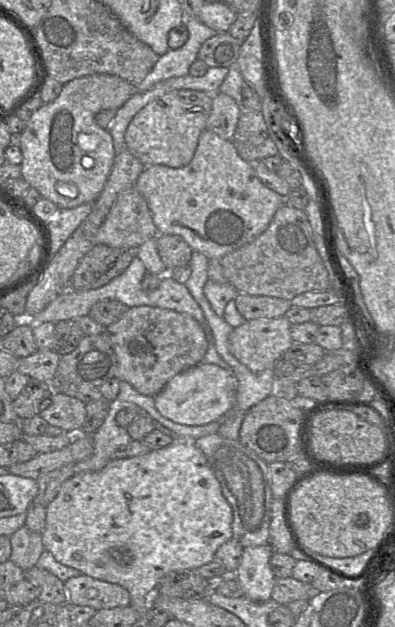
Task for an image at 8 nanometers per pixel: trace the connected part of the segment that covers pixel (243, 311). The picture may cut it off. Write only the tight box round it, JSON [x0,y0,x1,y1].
[235,293,292,320]

